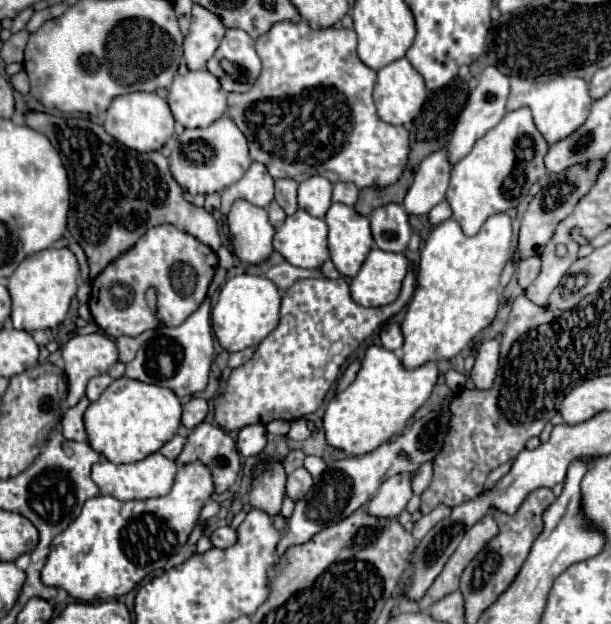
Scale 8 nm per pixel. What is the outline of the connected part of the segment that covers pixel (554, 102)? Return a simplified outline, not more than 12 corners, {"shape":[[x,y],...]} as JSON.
{"shape":[[511,78],[507,110],[529,106],[555,144],[591,110],[583,78]]}

